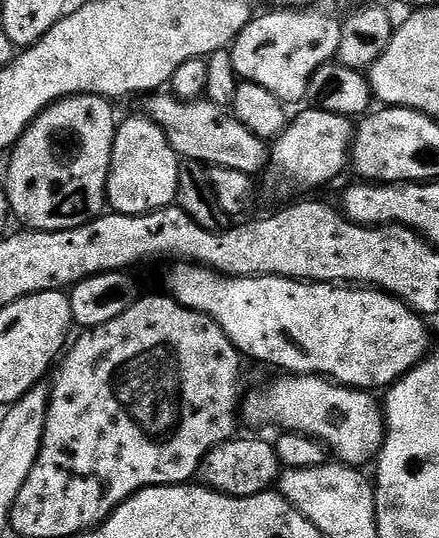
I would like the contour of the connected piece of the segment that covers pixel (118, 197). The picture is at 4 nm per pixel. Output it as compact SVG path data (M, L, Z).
M147 115L128 117L125 121L123 118L116 127L108 176L107 204L115 212L126 215L142 215L164 209L176 201L181 172L181 158L177 157L162 127L154 124Z

